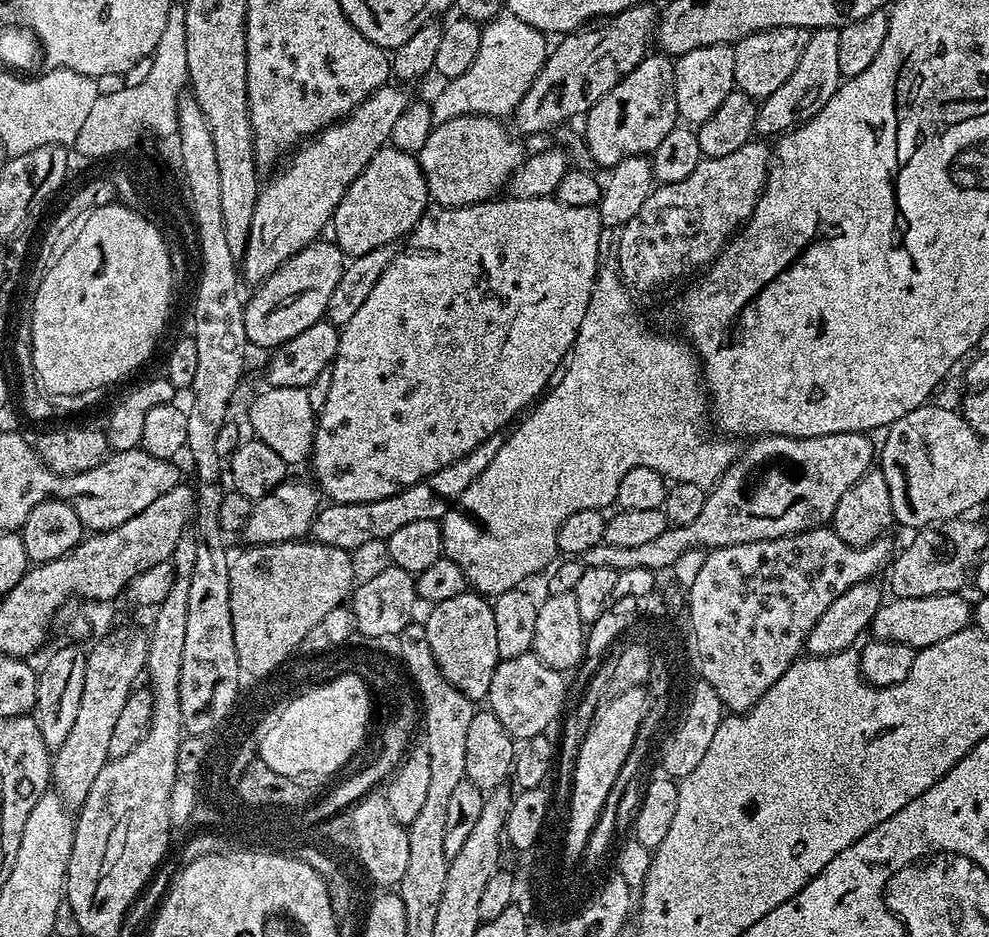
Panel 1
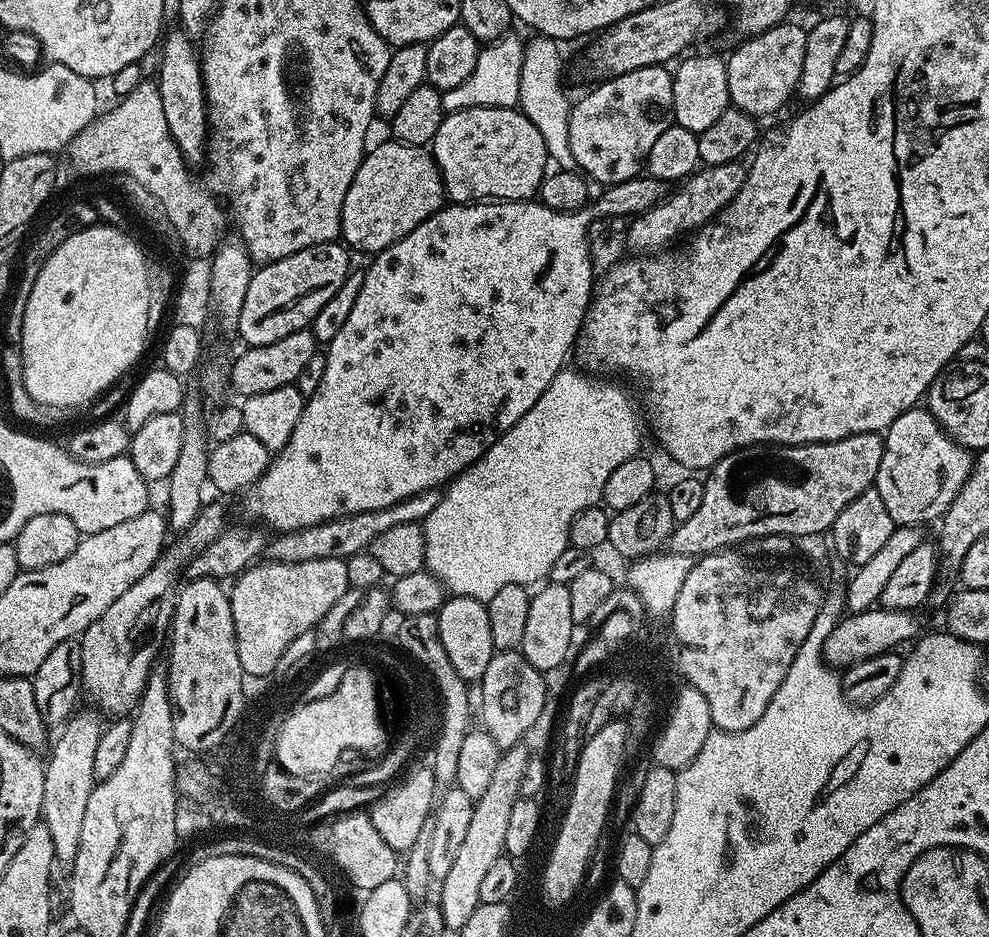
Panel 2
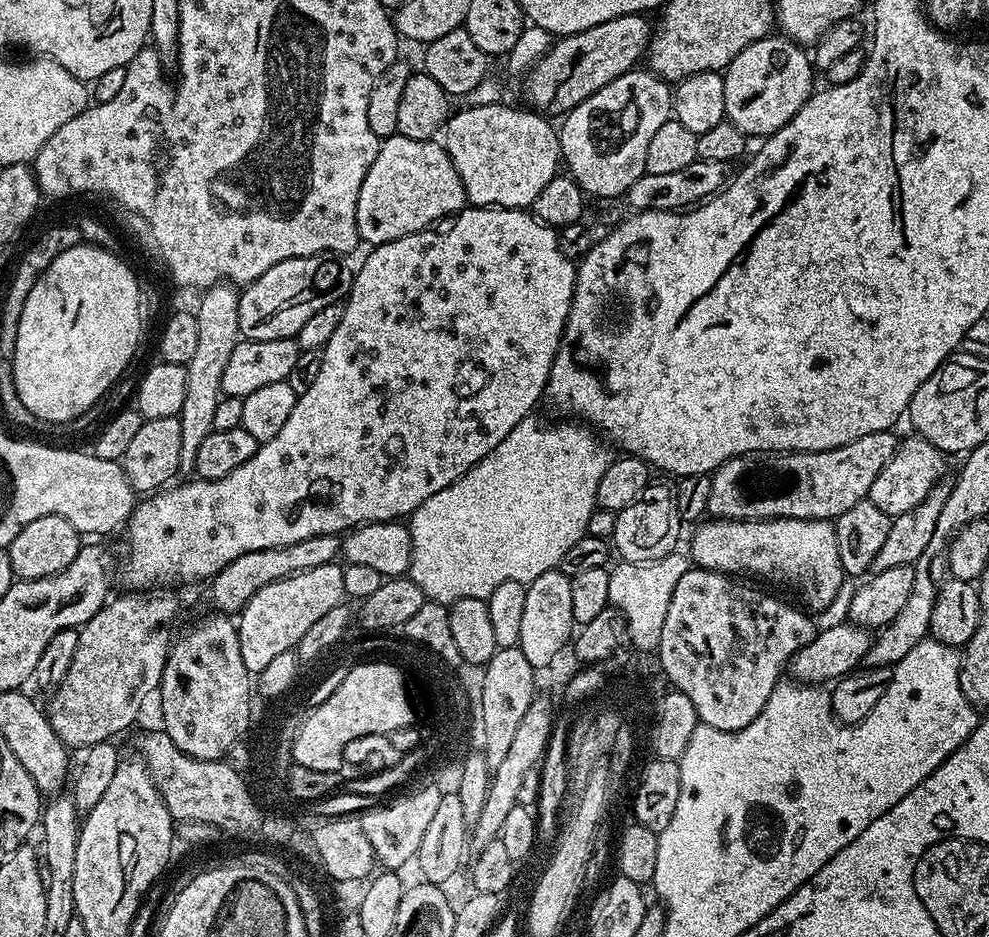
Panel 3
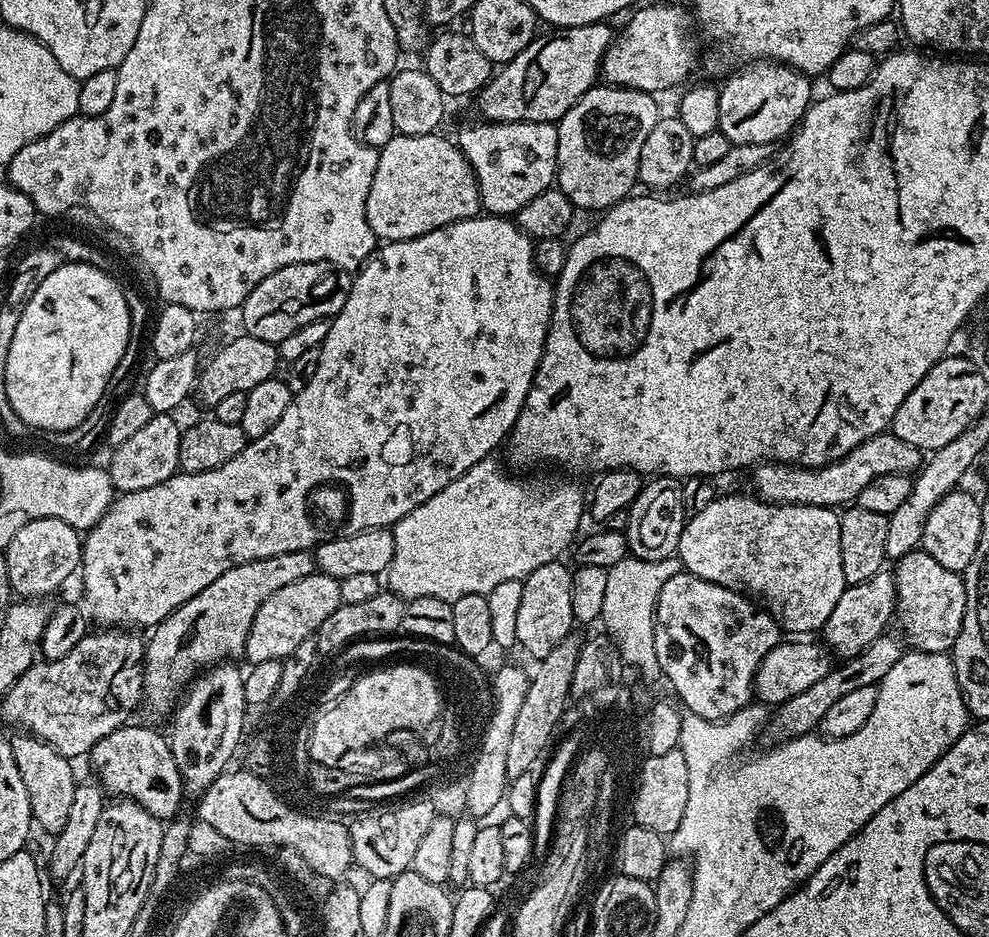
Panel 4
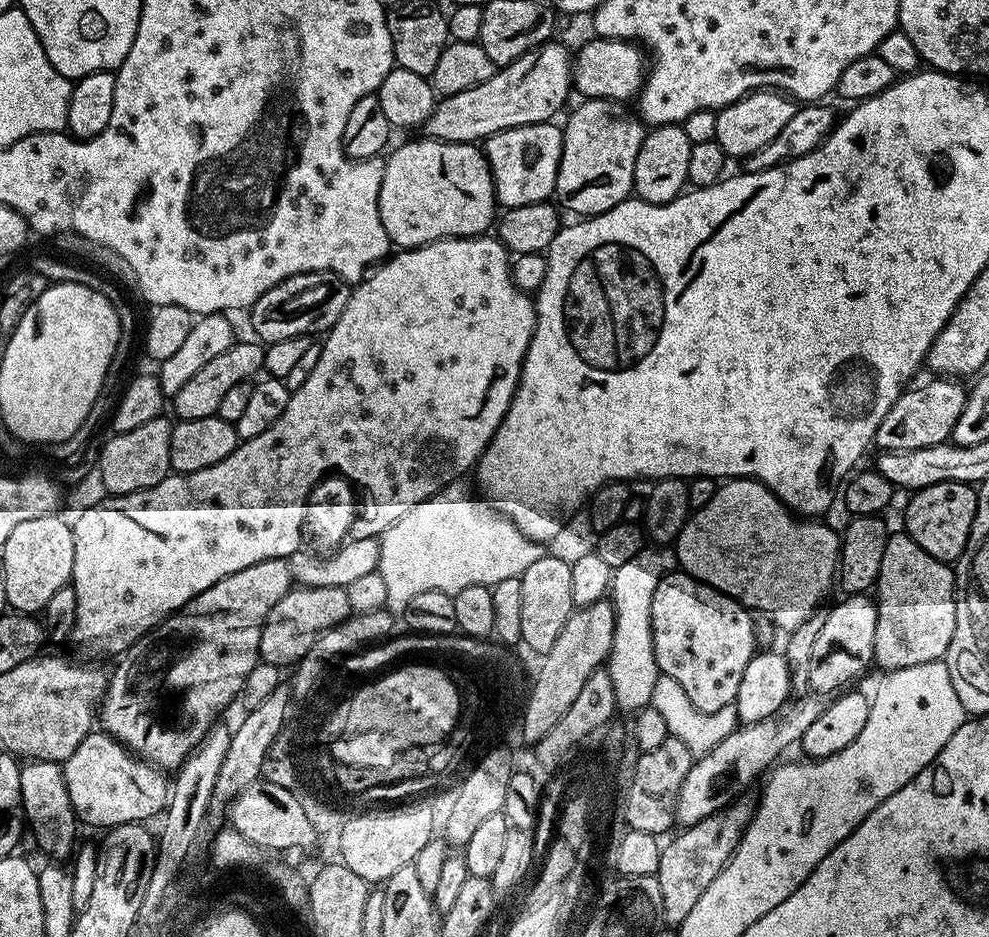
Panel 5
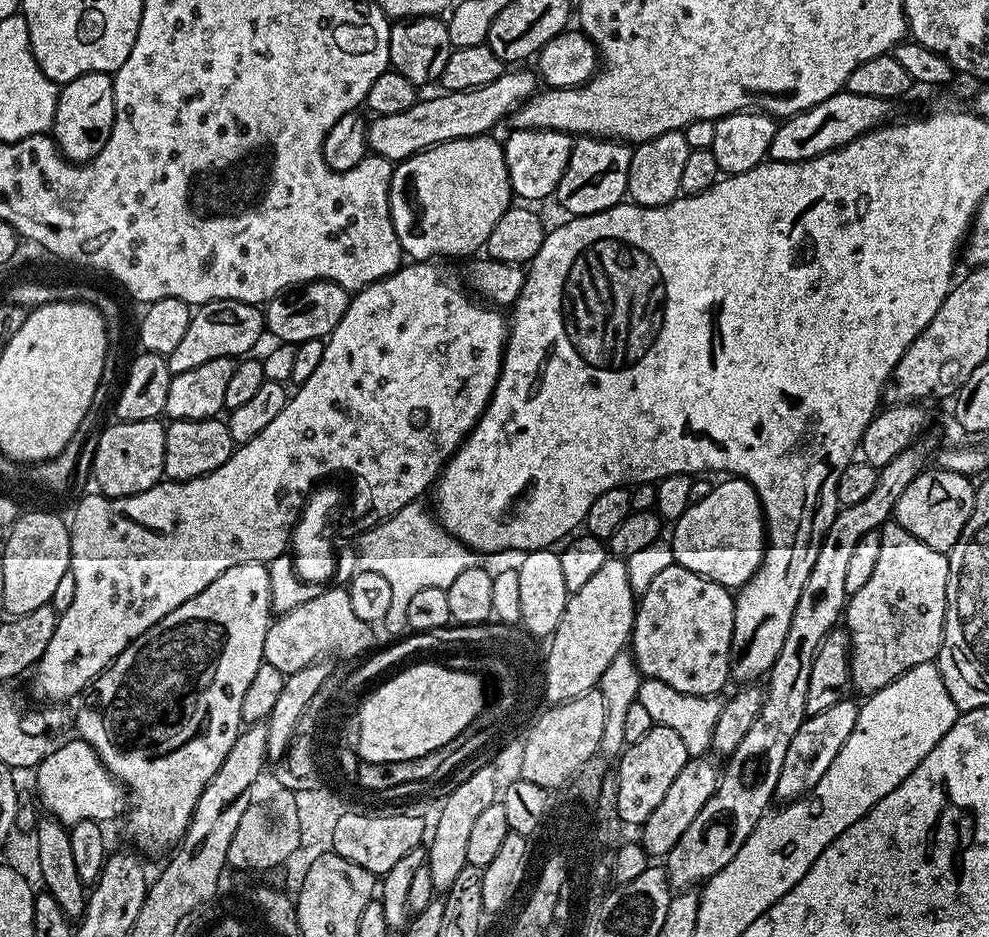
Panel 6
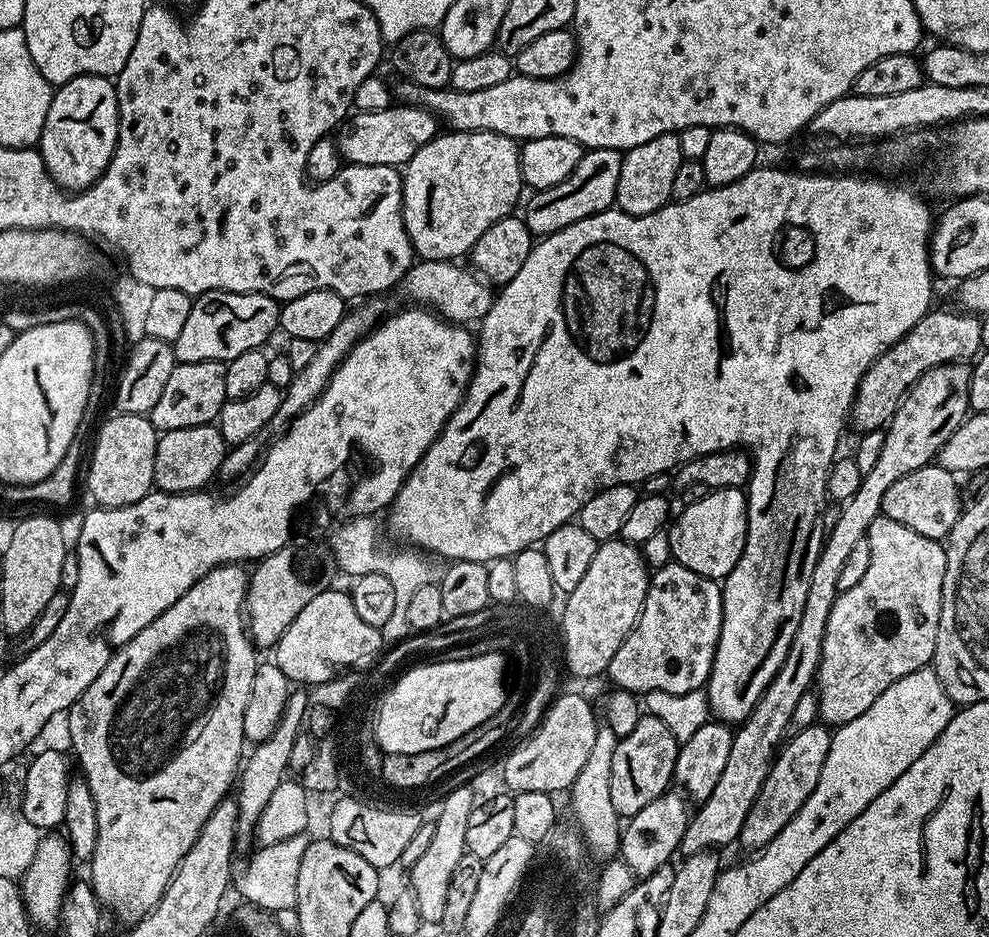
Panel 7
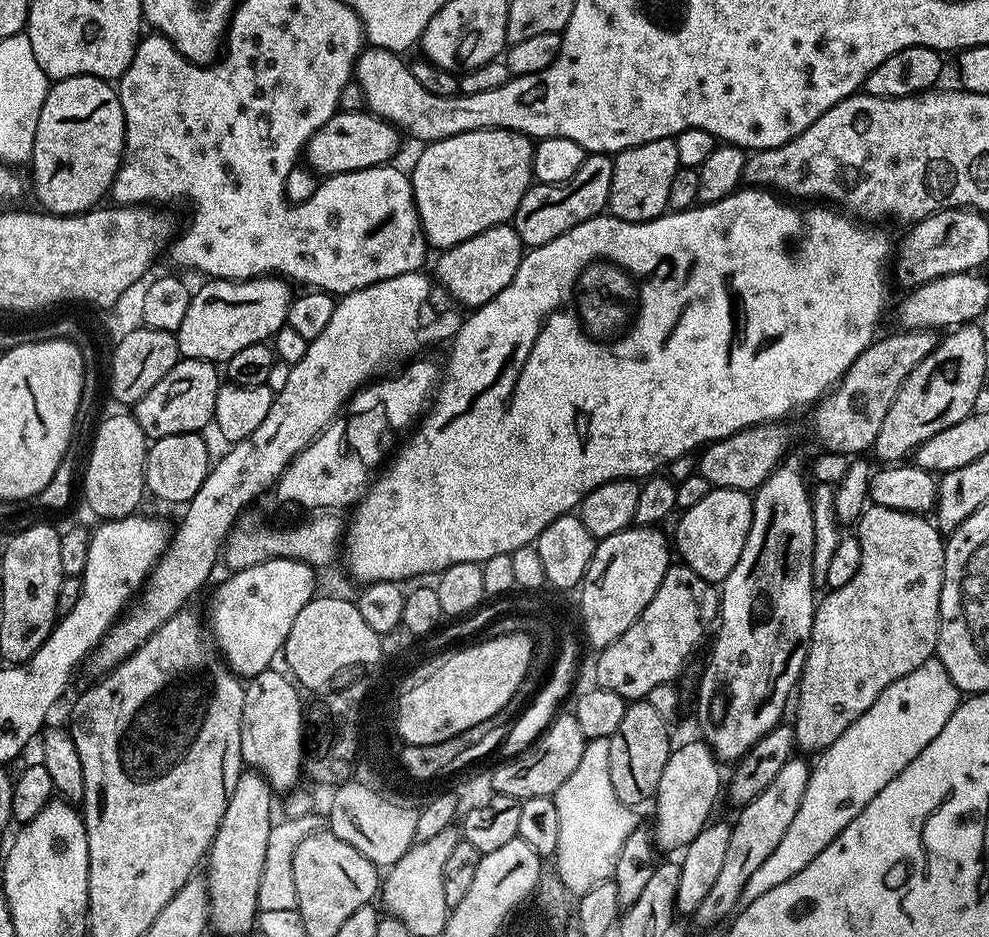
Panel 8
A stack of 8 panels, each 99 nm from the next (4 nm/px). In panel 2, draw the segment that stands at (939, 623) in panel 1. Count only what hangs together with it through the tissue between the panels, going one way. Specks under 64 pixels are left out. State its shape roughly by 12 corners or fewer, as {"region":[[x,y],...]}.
{"region":[[873,606],[837,620],[822,646],[836,670],[921,635],[915,611]]}

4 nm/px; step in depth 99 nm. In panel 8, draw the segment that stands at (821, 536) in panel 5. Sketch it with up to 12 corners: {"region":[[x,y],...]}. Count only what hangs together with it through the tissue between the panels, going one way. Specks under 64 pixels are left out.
{"region":[[713,488],[683,509],[682,563],[727,581],[752,525],[753,497]]}

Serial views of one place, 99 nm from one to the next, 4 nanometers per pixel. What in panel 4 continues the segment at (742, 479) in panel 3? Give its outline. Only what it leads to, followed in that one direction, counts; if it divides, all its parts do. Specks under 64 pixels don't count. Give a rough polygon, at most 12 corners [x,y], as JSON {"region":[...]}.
{"region":[[886,431],[821,468],[761,462],[769,504],[851,505],[874,477],[912,474],[921,449]]}

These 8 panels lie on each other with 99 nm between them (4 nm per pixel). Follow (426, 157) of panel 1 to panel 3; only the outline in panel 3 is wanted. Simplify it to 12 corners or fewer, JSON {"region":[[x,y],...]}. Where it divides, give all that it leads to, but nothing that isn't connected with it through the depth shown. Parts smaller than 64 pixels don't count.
{"region":[[453,111],[442,143],[469,205],[527,209],[558,175],[551,119]]}

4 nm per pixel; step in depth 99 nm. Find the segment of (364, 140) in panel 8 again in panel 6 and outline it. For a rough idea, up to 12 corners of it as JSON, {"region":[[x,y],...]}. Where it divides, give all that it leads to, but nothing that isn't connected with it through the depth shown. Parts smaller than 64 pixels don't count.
{"region":[[505,71],[469,92],[376,116],[369,149],[409,160],[435,144],[491,133],[537,91]]}

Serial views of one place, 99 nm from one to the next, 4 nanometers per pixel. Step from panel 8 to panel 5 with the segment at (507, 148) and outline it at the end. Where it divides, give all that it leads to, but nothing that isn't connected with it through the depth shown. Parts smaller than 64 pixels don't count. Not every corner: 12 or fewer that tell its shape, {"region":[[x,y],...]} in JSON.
{"region":[[412,140],[384,160],[397,249],[483,236],[498,216],[475,143]]}

